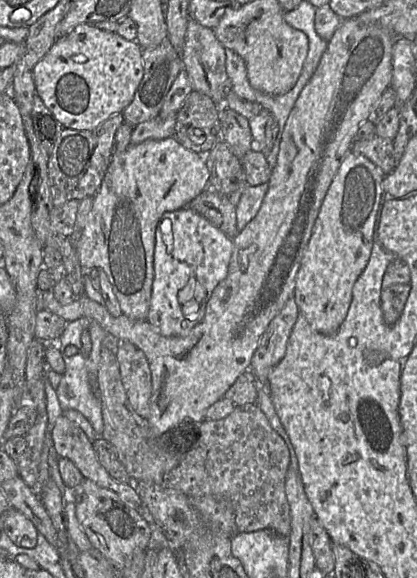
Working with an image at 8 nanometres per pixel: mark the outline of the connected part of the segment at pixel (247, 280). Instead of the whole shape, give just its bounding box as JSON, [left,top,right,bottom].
[37,18,397,437]

